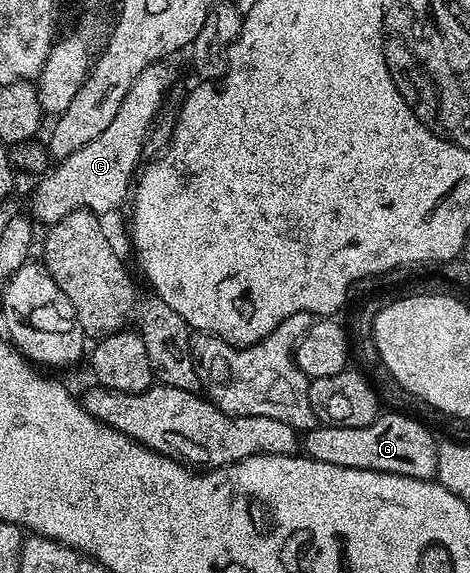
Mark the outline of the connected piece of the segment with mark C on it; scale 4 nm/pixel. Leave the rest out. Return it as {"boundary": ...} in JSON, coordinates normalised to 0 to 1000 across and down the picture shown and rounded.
{"boundary":[[[340,106],[306,119],[281,154],[272,154],[272,168],[264,168],[264,182],[255,182],[255,195],[247,195],[238,216],[230,216],[204,244],[179,251],[170,265],[153,265],[153,272],[117,288],[123,291],[115,290],[79,312],[81,326],[64,339],[62,366],[74,389],[113,391],[155,366],[194,366],[204,375],[226,377],[266,346],[270,351],[296,295],[294,281],[319,239],[319,222],[338,204],[345,169],[362,150],[362,122],[353,113],[351,106]]]}

